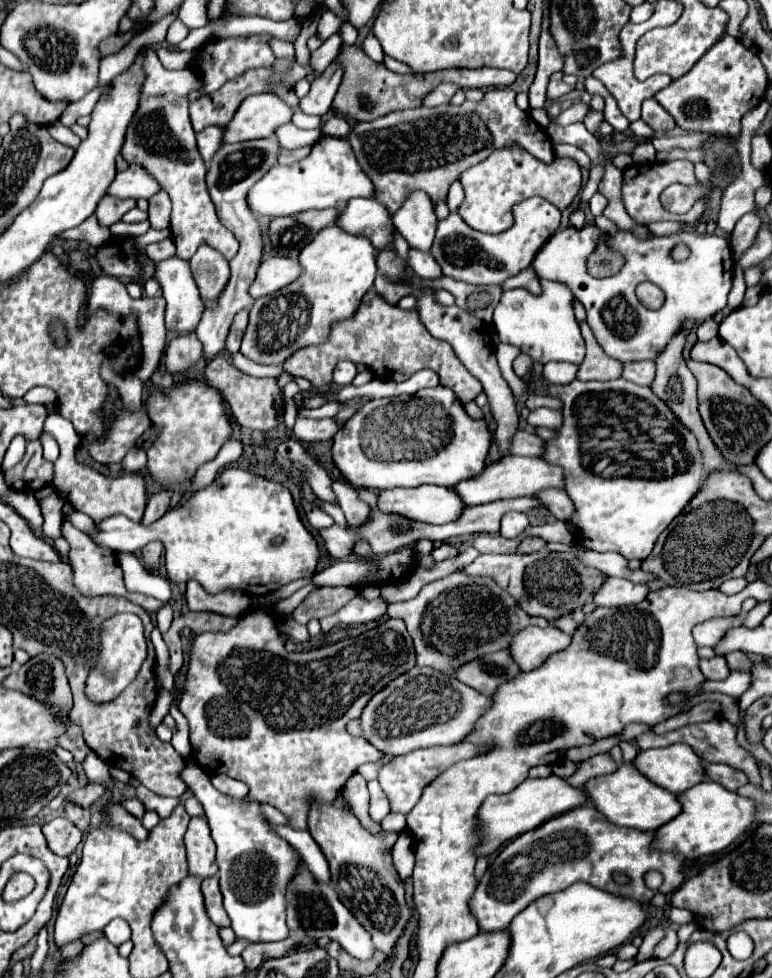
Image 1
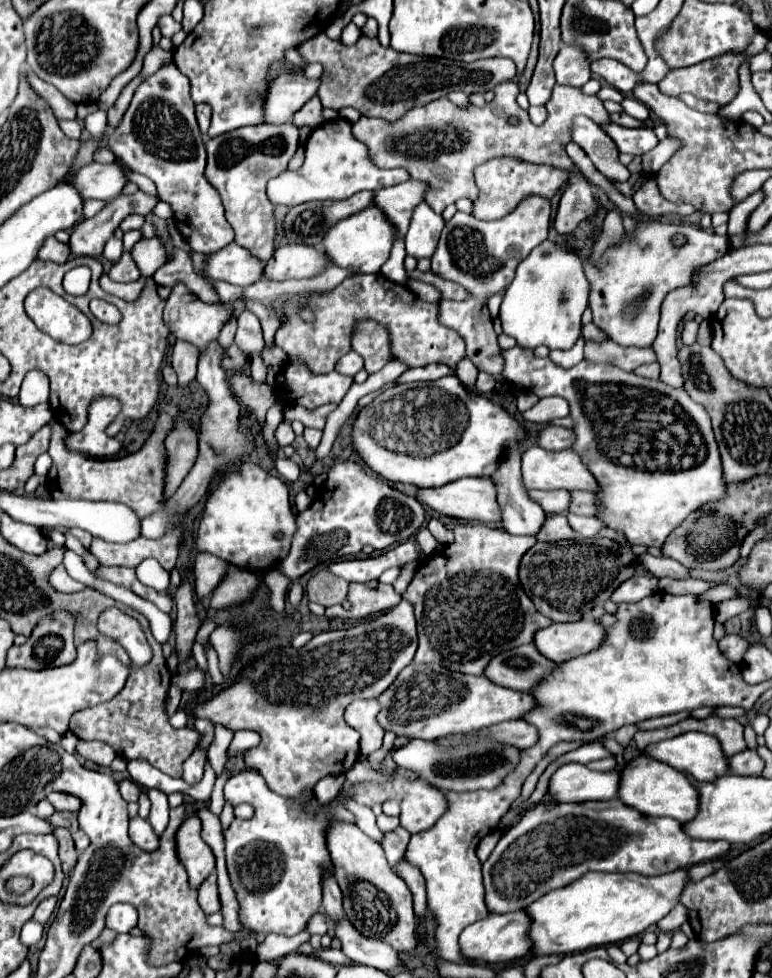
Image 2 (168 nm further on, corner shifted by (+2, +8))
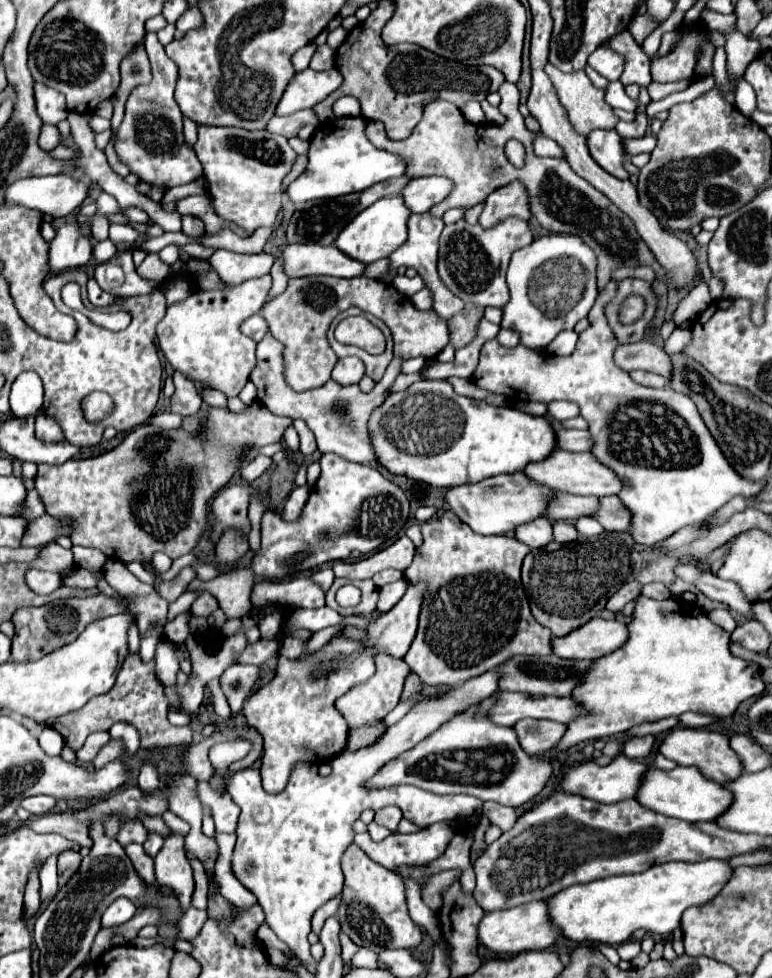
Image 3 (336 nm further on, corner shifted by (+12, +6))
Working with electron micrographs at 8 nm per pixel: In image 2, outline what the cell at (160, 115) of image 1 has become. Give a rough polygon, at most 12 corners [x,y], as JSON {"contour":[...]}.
{"contour":[[190,81],[138,85],[108,139],[210,255],[234,239],[204,175]]}

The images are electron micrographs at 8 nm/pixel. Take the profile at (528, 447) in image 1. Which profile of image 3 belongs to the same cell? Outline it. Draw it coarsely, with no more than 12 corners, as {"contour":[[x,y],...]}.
{"contour":[[556,431],[556,447],[564,451],[588,451],[588,431]]}

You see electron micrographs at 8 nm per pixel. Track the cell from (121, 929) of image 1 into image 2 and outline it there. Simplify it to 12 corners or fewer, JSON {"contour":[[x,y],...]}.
{"contour":[[130,903],[108,911],[106,927],[130,933],[138,923],[138,911]]}

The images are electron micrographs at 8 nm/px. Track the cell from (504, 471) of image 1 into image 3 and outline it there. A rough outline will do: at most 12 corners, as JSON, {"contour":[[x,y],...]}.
{"contour":[[554,449],[522,471],[562,493],[604,497],[620,479],[590,453]]}

